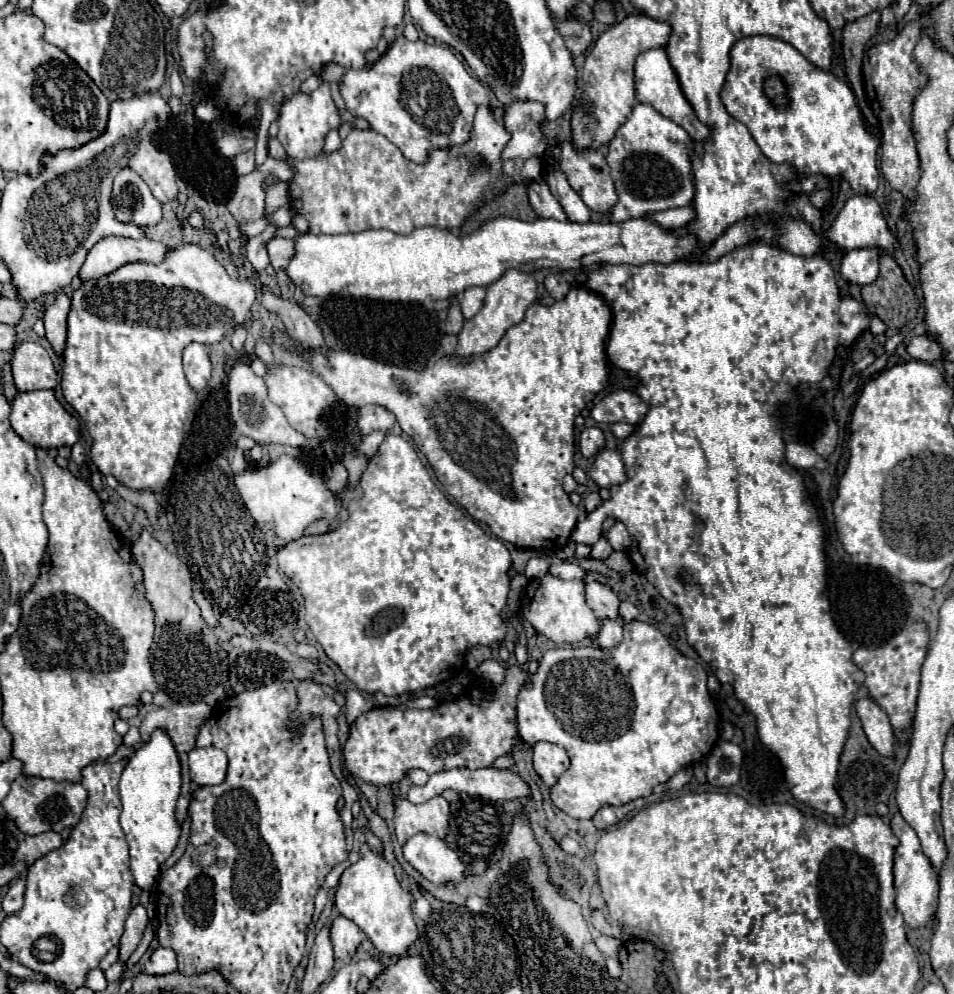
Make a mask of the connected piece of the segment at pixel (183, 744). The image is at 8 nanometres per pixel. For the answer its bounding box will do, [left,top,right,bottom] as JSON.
[140,702,210,824]

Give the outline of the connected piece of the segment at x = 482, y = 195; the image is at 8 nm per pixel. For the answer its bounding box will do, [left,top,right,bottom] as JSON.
[286,106,516,234]

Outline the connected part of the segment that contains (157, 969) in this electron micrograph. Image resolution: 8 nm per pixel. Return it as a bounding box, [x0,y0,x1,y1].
[144,948,176,976]

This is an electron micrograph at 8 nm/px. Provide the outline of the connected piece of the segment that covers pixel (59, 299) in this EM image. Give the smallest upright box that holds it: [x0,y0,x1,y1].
[34,292,70,354]

